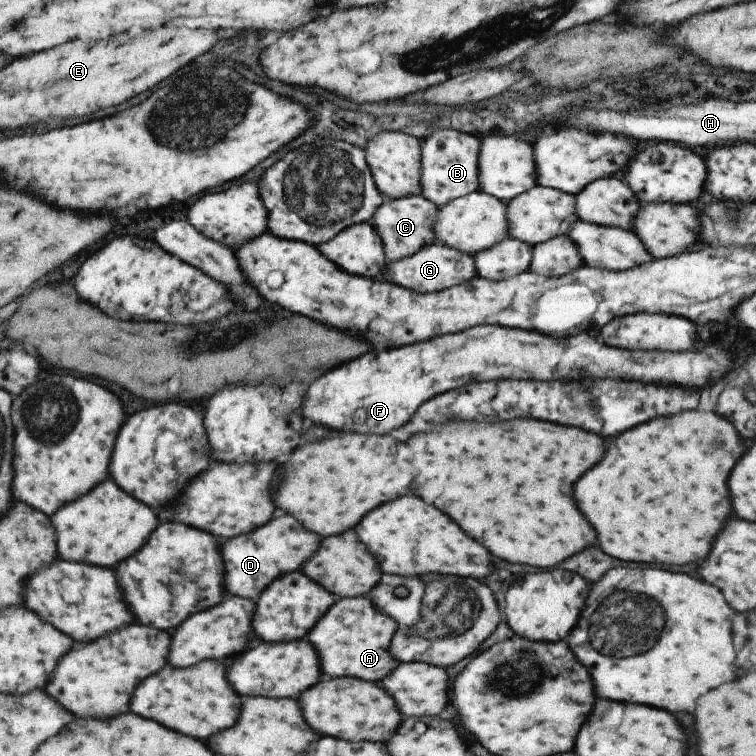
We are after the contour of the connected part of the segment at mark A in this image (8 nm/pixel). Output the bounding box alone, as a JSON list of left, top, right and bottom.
[306,596,400,683]

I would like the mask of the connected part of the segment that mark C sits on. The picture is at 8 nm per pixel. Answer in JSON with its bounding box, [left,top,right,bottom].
[369,196,438,263]

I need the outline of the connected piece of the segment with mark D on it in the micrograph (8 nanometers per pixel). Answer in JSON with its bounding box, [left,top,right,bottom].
[221,516,321,601]

